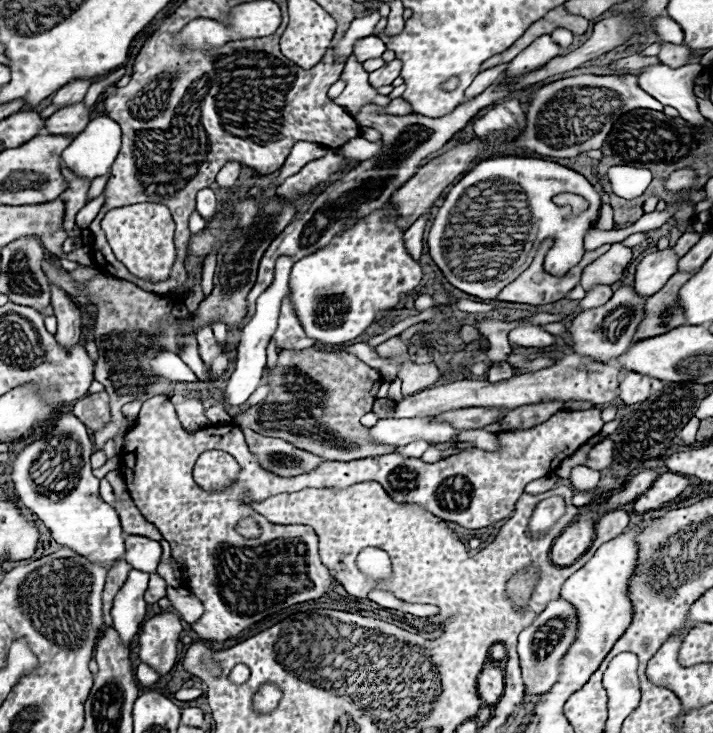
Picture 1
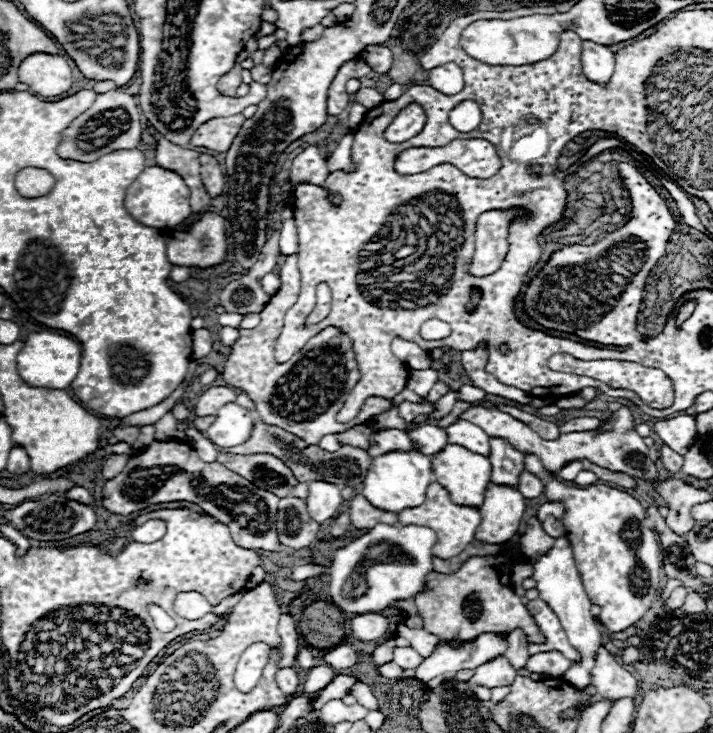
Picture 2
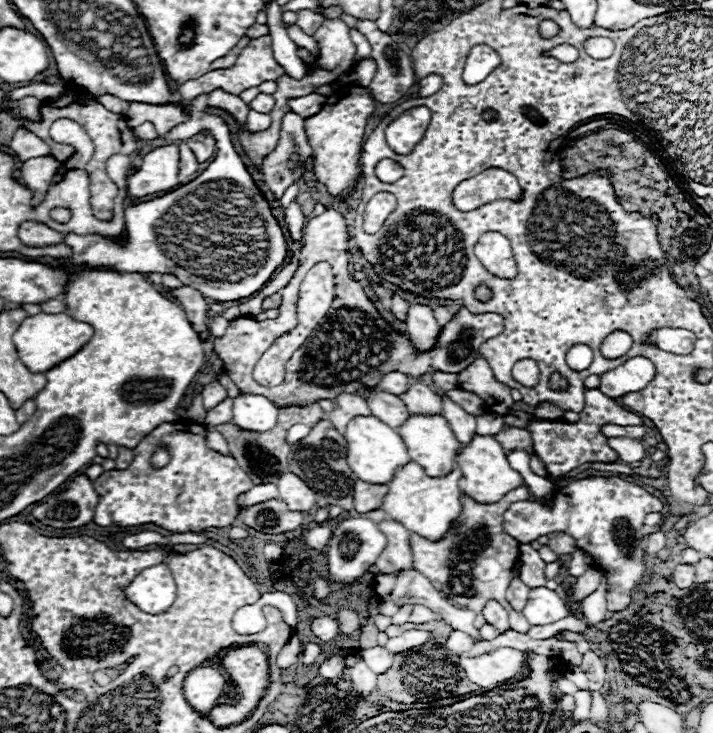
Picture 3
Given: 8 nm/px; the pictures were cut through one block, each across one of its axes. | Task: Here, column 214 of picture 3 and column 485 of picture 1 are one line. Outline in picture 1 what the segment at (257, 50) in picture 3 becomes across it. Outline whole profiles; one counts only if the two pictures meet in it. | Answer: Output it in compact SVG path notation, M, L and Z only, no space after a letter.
M500 64L500 66L496 66L496 68L490 68L490 70L484 70L484 72L480 72L478 76L476 76L476 80L468 86L468 90L466 90L466 100L470 100L470 98L474 98L474 96L478 96L480 92L484 92L494 80L496 80L496 76L502 72L502 68L504 68L504 64Z

